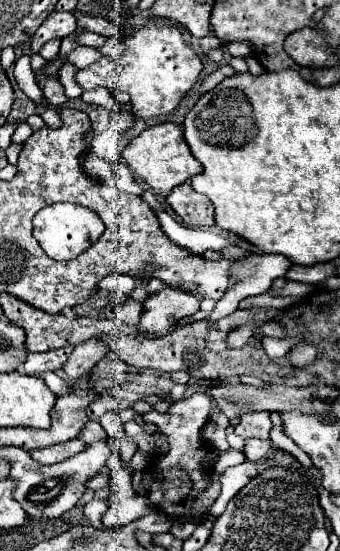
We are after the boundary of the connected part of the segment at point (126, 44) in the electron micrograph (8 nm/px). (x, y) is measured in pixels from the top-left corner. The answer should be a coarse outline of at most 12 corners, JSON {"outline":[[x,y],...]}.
{"outline":[[176,25],[106,37],[84,91],[128,93],[142,119],[176,109],[202,71]]}

